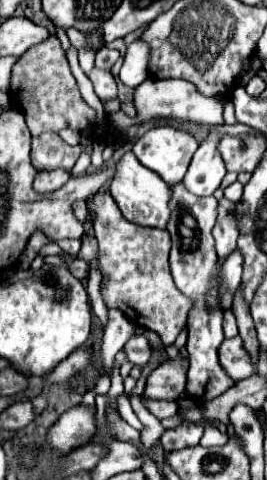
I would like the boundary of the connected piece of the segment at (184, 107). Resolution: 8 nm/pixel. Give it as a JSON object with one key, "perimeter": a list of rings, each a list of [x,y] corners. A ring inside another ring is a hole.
{"perimeter":[[[145,79],[135,89],[135,107],[137,107],[137,123],[149,121],[153,117],[175,117],[187,119],[195,123],[223,123],[223,101],[215,101],[215,97],[207,97],[195,89],[185,79]]]}

